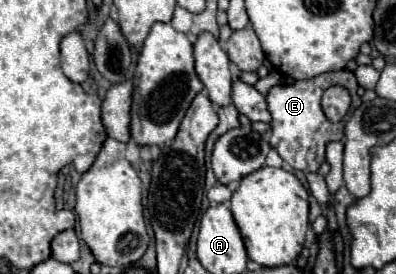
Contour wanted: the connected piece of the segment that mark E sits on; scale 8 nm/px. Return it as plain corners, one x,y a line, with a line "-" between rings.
341,69
335,73
323,73
321,77
305,79
305,81
295,81
293,85
275,85
267,93
267,107
273,117
271,121
271,147
281,155
281,159
297,171
317,171
319,165
325,161
325,145
331,141
341,141
343,139
343,127
345,121
333,123
325,117
321,109
321,95
327,87
331,85
343,85
347,87
351,96
351,109
361,105
361,97
357,95
357,79
351,71

